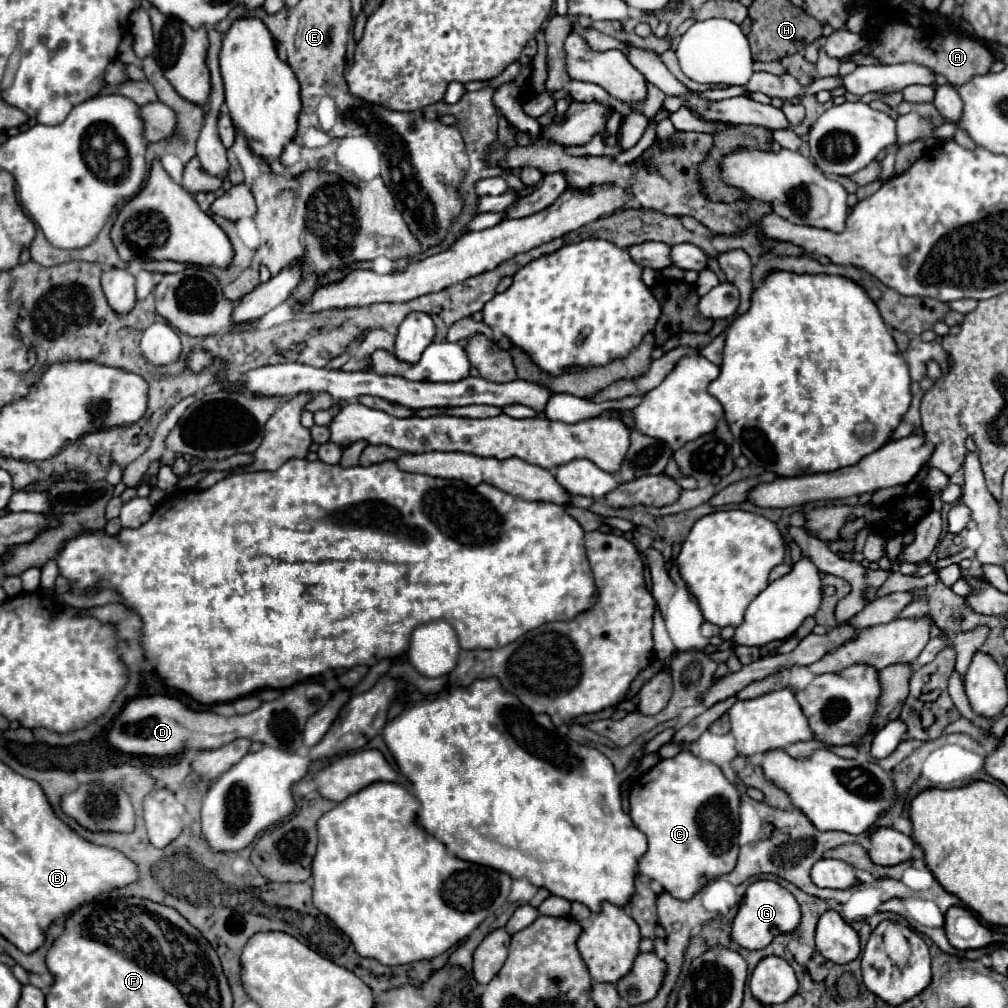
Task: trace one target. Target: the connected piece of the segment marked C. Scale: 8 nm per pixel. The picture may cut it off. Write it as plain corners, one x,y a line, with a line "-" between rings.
683,749
673,759
659,761
645,775
631,783
631,819
639,831
647,835
649,849
639,861
639,873
663,885
667,893
681,901
689,901
709,881
727,875
737,865
739,835
739,791
725,779
721,769
709,761
701,761

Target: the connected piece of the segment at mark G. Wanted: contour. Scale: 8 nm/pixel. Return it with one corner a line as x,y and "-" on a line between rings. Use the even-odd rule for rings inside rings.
755,881
747,887
737,917
733,919
733,939
745,949
767,947
777,933
793,933
801,923
801,909
797,899
775,881

